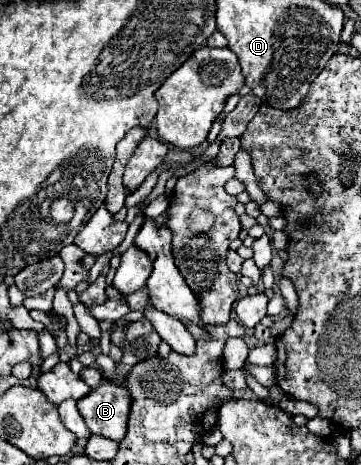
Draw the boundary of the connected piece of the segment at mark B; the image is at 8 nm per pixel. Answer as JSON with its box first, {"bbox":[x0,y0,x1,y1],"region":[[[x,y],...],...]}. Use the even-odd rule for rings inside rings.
{"bbox":[77,381,131,441],"region":[[[101,381],[97,389],[91,389],[89,395],[77,401],[77,409],[83,415],[91,433],[121,441],[127,431],[131,397],[127,389],[121,385],[113,385],[113,381]]]}

